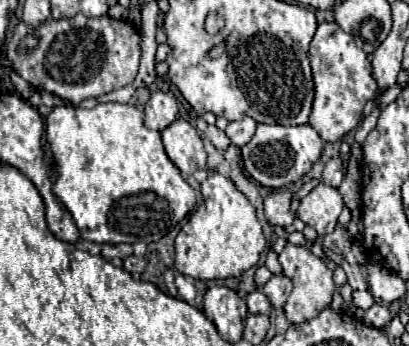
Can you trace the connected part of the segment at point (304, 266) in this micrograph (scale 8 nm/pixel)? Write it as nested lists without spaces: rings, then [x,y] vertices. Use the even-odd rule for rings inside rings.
[[[290,241],[286,243],[284,251],[278,255],[278,261],[282,265],[282,273],[294,283],[294,289],[292,289],[286,305],[284,305],[284,313],[286,313],[288,321],[304,323],[304,321],[316,317],[324,307],[330,305],[332,293],[336,291],[336,285],[332,281],[332,269],[326,265],[326,261],[312,255],[310,249],[292,245]]]

